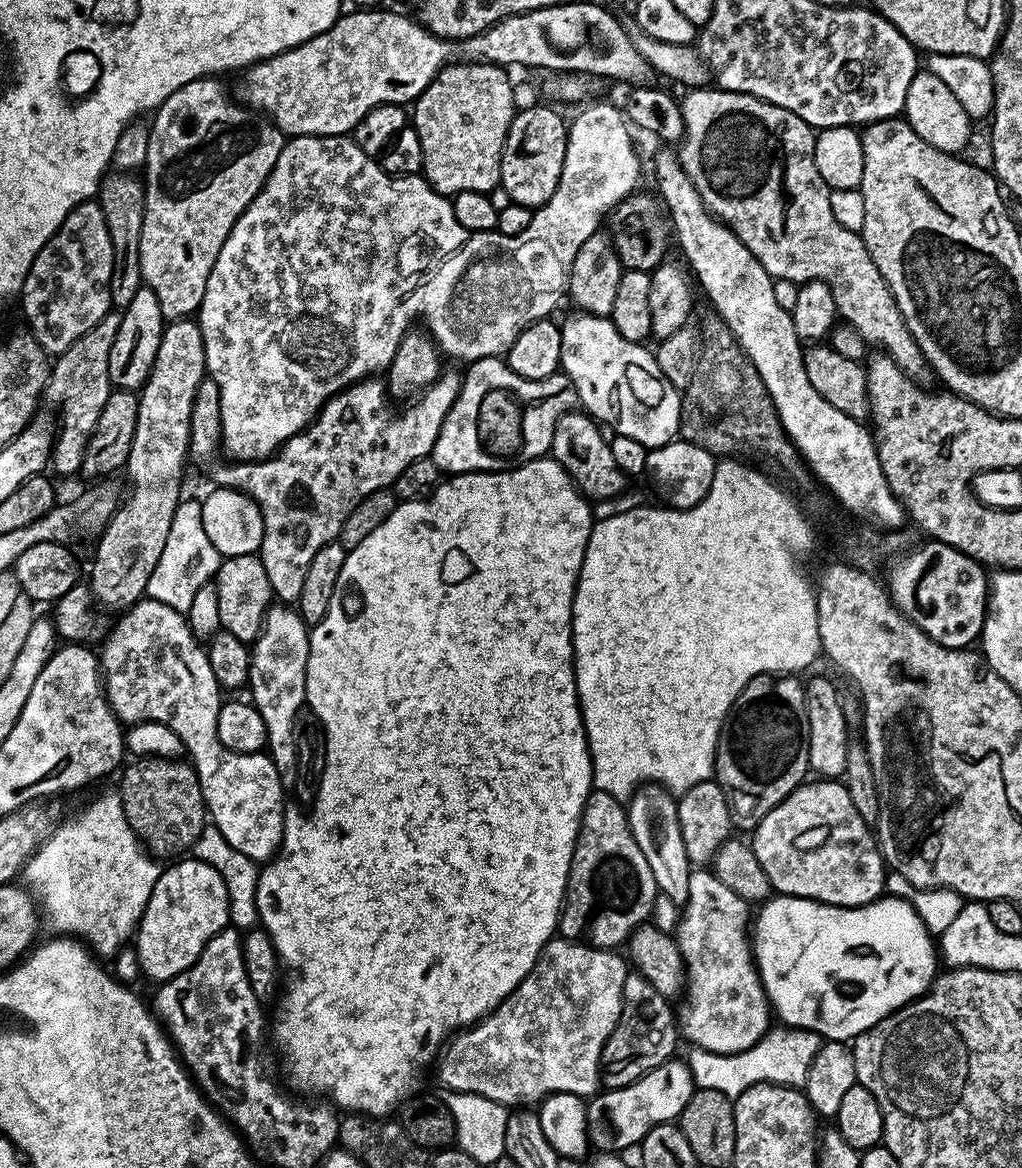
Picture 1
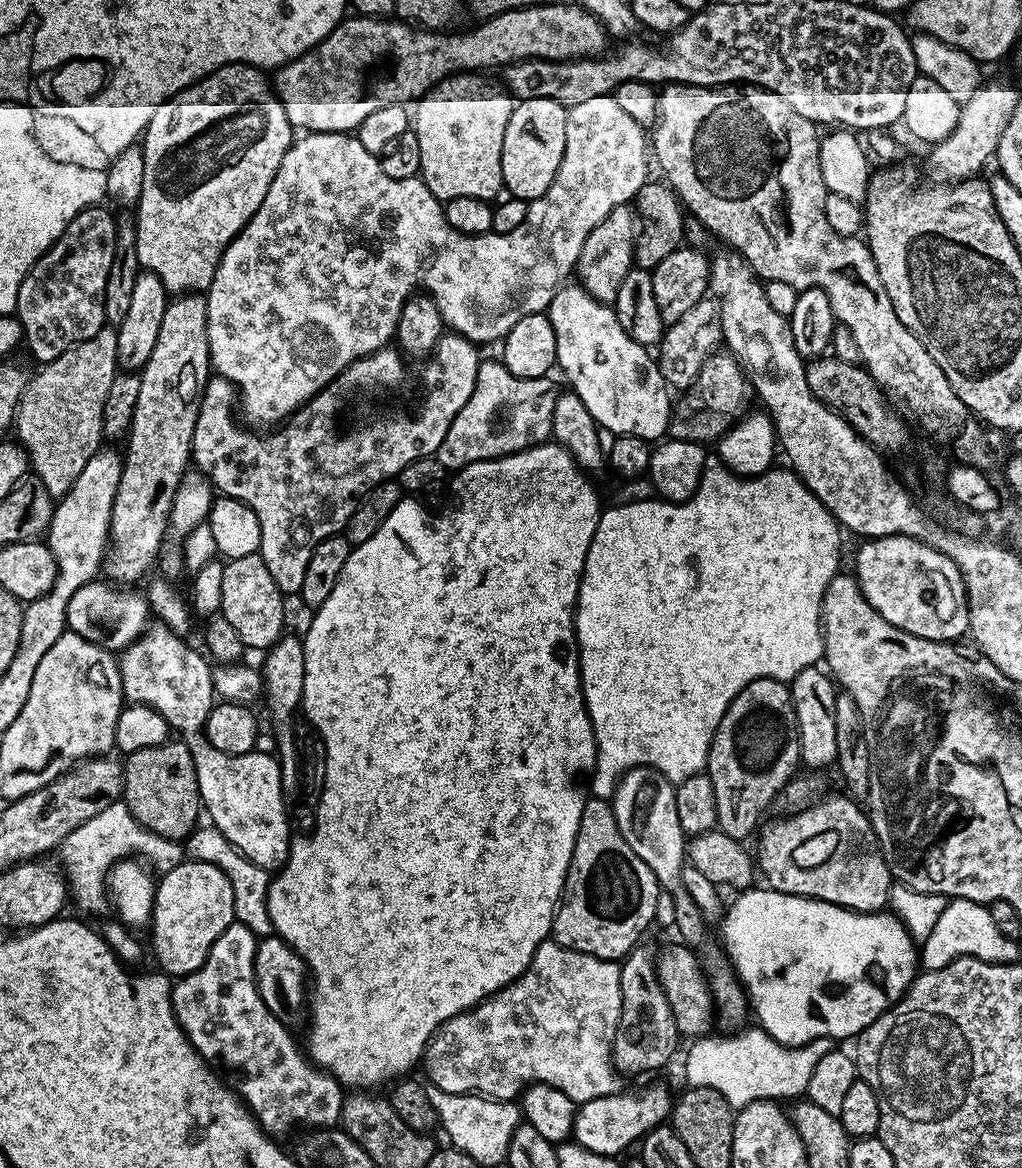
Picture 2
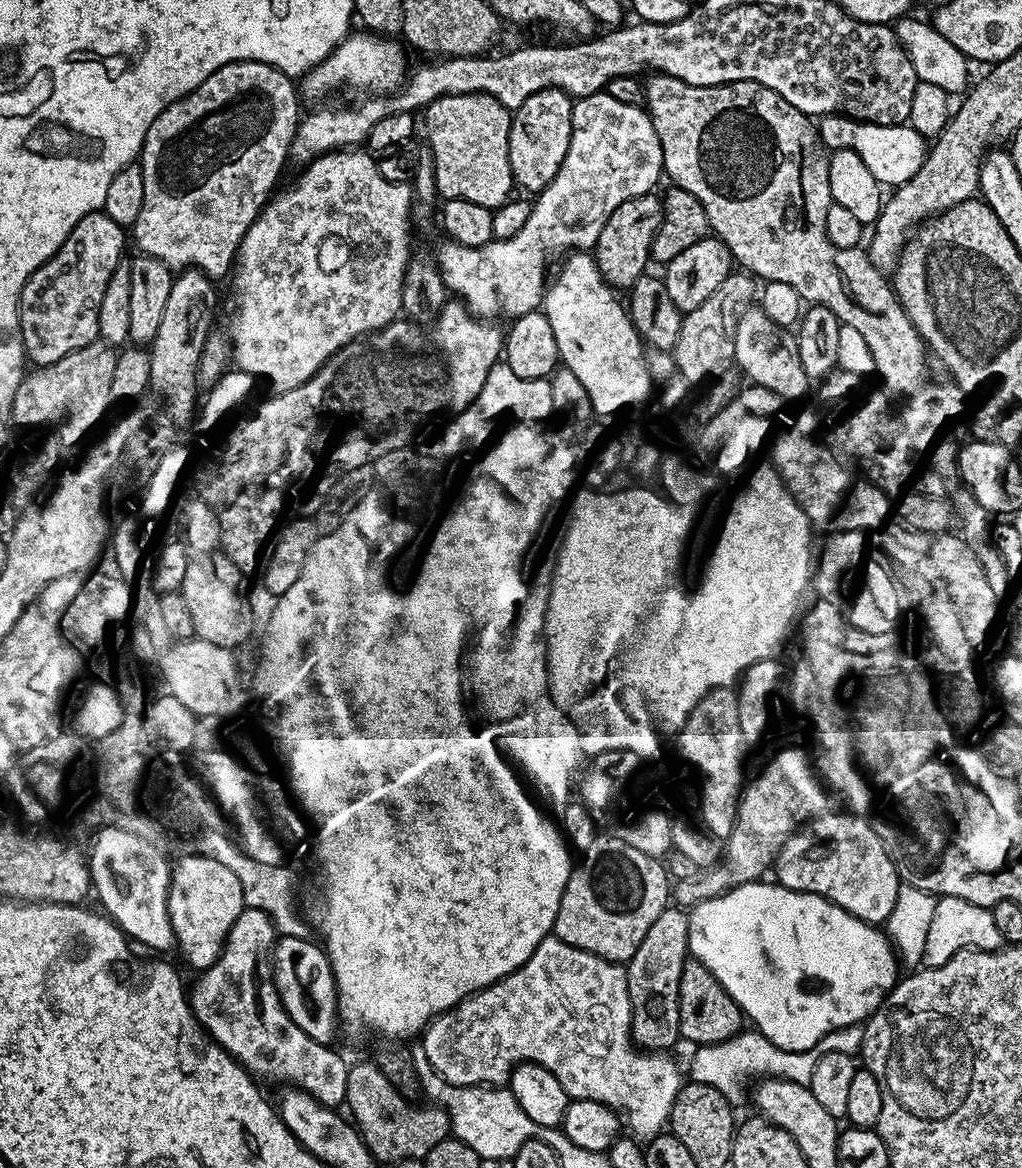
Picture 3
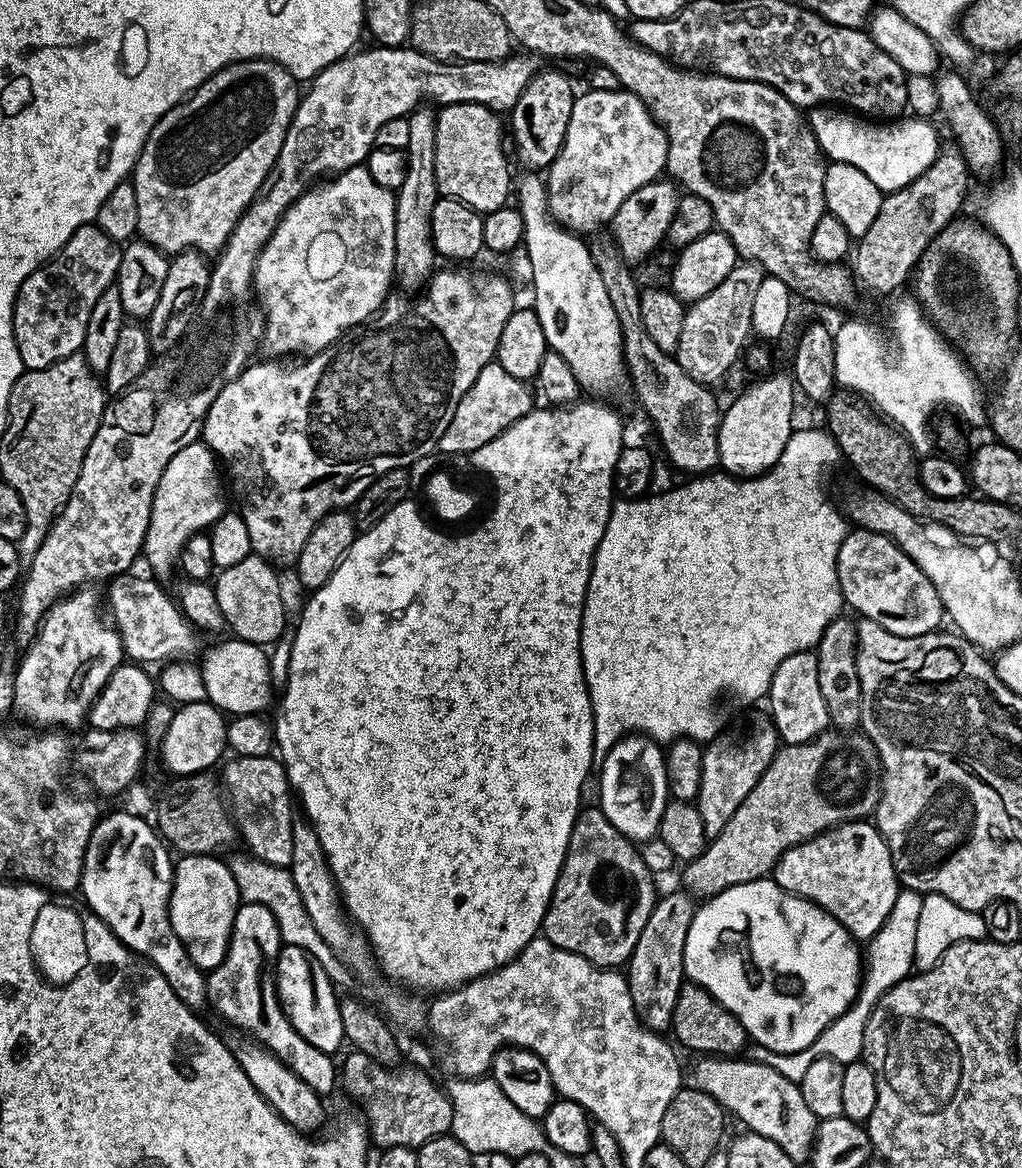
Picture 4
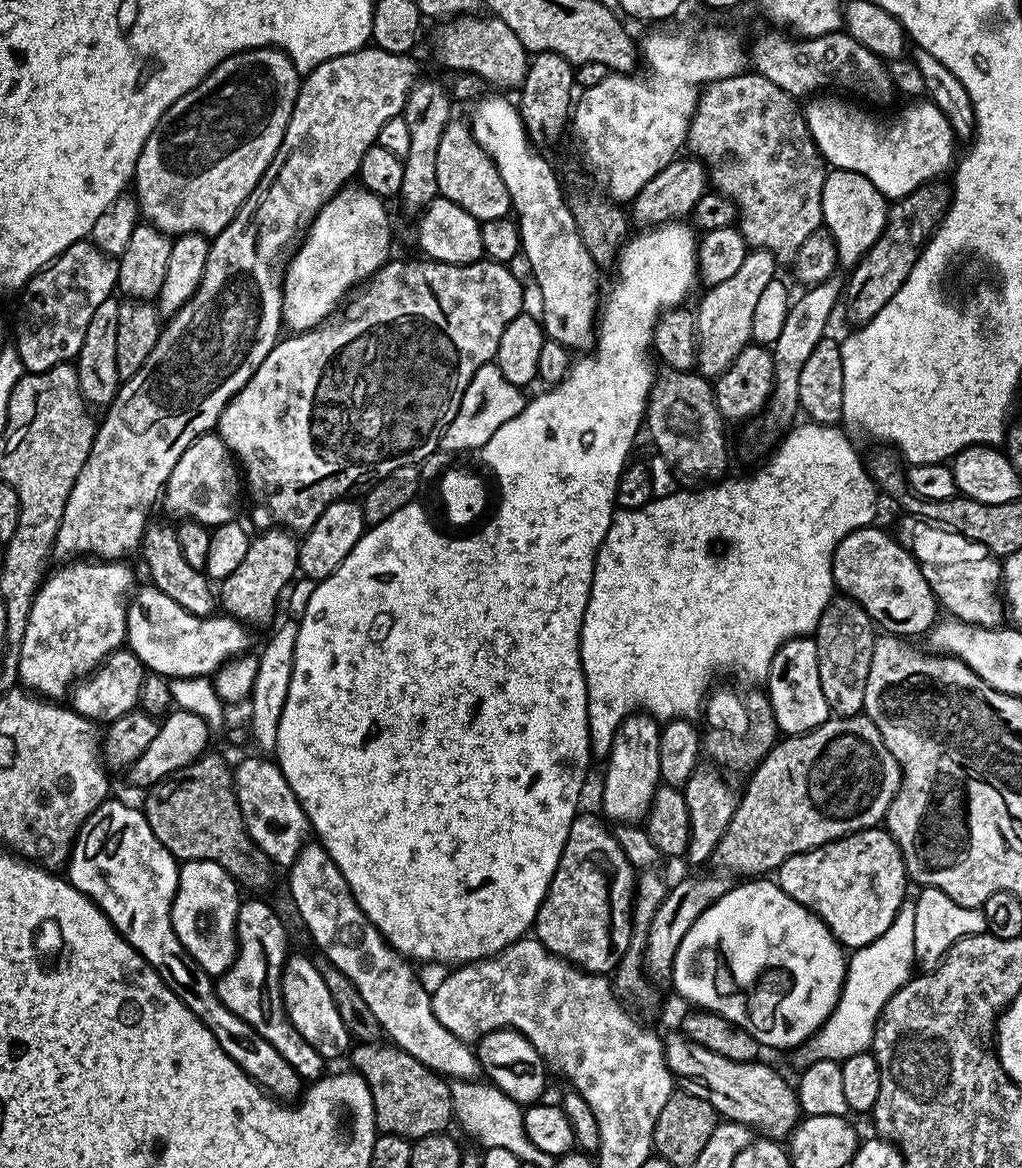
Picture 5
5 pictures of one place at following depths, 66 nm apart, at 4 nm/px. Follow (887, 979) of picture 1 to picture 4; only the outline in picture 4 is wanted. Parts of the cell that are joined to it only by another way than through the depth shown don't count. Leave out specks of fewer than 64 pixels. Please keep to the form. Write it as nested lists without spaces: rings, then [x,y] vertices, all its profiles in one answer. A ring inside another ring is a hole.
[[[775,879],[751,880],[745,884],[728,888],[725,892],[713,896],[712,899],[703,901],[693,911],[690,930],[686,934],[686,946],[684,947],[684,974],[691,983],[704,988],[719,1004],[726,1006],[726,1010],[733,1012],[738,1018],[738,1022],[742,1022],[742,1026],[748,1031],[749,1037],[753,1041],[757,1040],[755,1043],[759,1047],[768,1048],[774,1052],[794,1053],[805,1051],[827,1027],[853,1007],[858,996],[856,983],[862,980],[862,952],[856,948],[859,947],[852,935],[830,913],[819,908],[811,900],[803,900],[801,896],[793,896],[791,892],[785,892]]]

